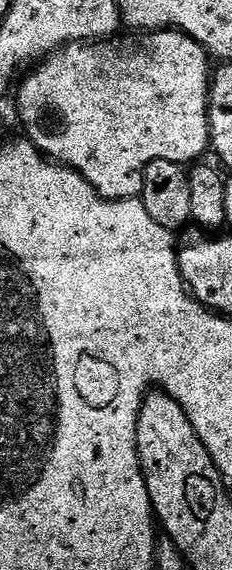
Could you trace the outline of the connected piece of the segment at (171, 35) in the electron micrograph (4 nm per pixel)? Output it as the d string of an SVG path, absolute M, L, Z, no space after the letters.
M157 30L144 33L142 36L131 36L135 38L123 37L116 36L110 40L95 40L90 44L72 42L70 46L63 46L54 54L50 54L48 58L42 59L26 75L28 78L19 86L19 118L27 125L26 137L52 162L58 162L60 166L67 166L69 169L75 170L82 178L89 180L89 184L93 184L93 188L100 196L109 200L139 198L143 192L143 170L149 164L153 164L153 160L173 160L184 164L195 164L202 159L199 157L211 146L209 107L211 105L213 66L210 66L212 63L203 46L179 30Z

